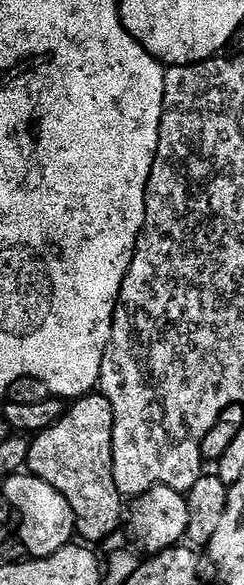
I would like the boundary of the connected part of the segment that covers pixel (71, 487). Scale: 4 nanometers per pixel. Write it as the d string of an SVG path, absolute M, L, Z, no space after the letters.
M92 393L74 400L63 416L49 429L38 432L30 444L26 470L61 493L75 517L80 540L96 545L121 527L125 503L113 481L113 405L107 398Z

